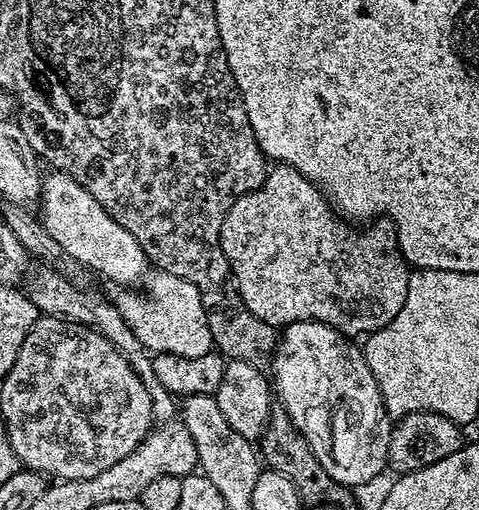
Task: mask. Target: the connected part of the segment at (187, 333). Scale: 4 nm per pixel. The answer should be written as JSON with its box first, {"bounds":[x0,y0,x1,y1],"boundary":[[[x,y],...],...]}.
{"bounds":[113,270,214,358],"boundary":[[[155,270],[148,275],[144,286],[145,295],[137,294],[135,290],[121,290],[113,298],[122,320],[143,344],[144,349],[155,354],[171,353],[185,358],[201,357],[214,349],[207,311],[200,292],[192,283],[168,272]]]}

